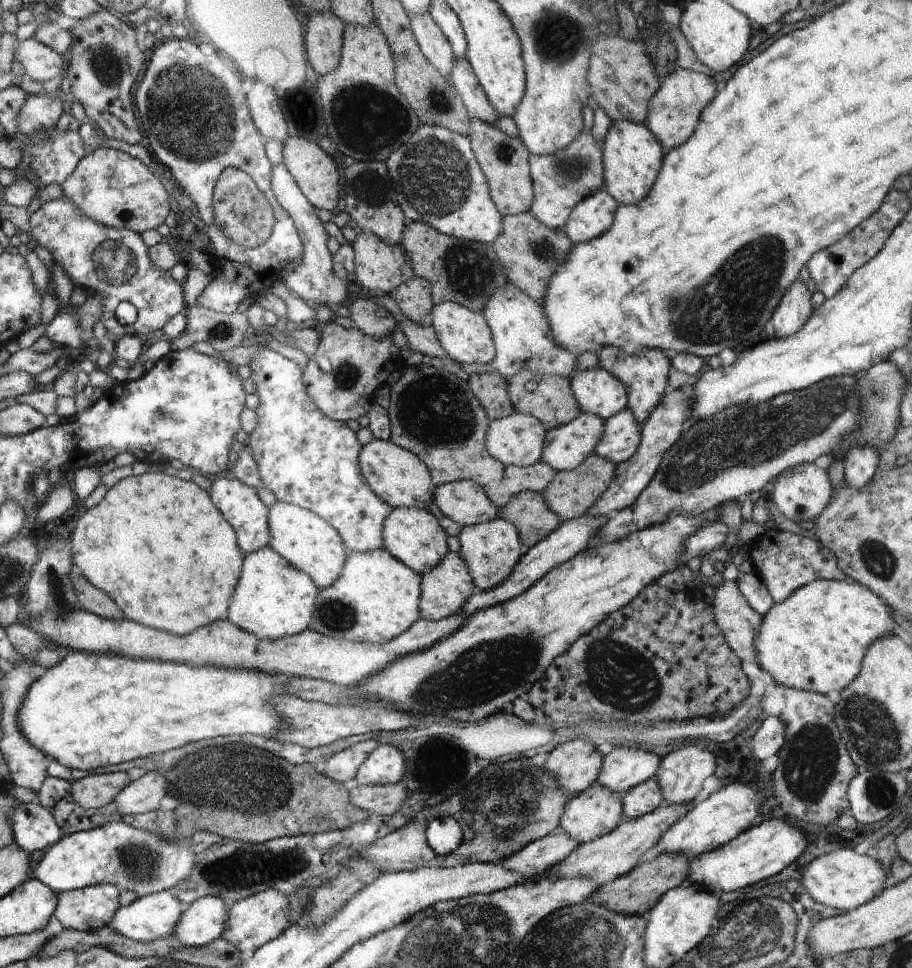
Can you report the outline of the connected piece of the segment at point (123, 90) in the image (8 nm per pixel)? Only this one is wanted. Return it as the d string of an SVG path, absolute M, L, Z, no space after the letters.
M101 7L96 14L80 19L72 32L72 55L65 76L71 82L70 92L84 107L89 120L96 123L107 136L124 140L128 144L141 144L142 132L138 130L134 106L132 106L132 88L146 57L138 48L134 30Z

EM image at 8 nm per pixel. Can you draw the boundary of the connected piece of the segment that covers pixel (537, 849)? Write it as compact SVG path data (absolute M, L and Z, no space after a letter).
M563 831L552 832L527 844L522 850L505 858L504 868L522 874L526 880L542 877L549 868L562 862L579 845Z

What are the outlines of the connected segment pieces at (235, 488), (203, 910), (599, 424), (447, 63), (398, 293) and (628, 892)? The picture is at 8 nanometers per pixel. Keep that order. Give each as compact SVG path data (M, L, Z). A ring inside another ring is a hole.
M227 477L218 478L212 483L209 490L210 498L214 506L224 516L226 522L234 529L237 536L238 546L243 553L250 554L269 546L269 507L267 507L258 497L255 488L240 482L238 479L229 480Z
M210 895L198 898L180 914L172 935L186 948L205 947L221 938L228 914L230 906L224 900Z
M580 413L572 422L547 429L541 461L554 470L574 470L594 453L602 438L605 419Z
M429 12L409 15L411 27L422 54L442 74L442 78L450 81L455 54L451 49L449 40L444 36Z
M414 276L408 282L402 282L392 292L392 297L396 299L396 306L406 318L423 327L431 326L434 304L431 297L431 284L425 278Z
M662 852L654 860L634 867L629 873L623 874L605 885L598 886L596 892L588 899L596 906L604 906L616 914L643 916L666 892L679 887L688 878L690 861L686 854L670 854Z

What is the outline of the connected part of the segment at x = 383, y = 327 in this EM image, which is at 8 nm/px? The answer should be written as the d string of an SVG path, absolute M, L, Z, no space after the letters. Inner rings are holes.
M357 295L352 300L352 296L350 296L348 310L350 310L349 317L352 322L364 334L375 339L392 336L394 328L397 326L393 314L390 314L385 307L380 306L376 298Z

